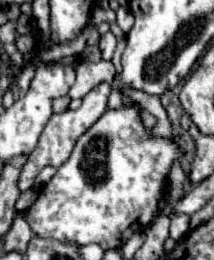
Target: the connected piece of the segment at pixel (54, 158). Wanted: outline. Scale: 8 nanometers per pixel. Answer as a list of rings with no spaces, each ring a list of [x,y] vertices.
[[[101,83],[101,87],[95,87],[89,95],[83,97],[83,105],[81,105],[79,109],[75,109],[75,111],[65,111],[65,113],[53,115],[53,117],[49,119],[49,123],[45,125],[45,129],[43,129],[43,133],[41,133],[41,137],[39,137],[37,147],[33,149],[33,153],[29,155],[29,161],[25,163],[25,167],[23,167],[23,171],[21,171],[21,177],[19,177],[19,189],[21,189],[21,191],[27,191],[27,189],[33,185],[35,175],[37,175],[43,167],[47,167],[47,165],[61,167],[61,165],[69,159],[69,155],[71,155],[71,151],[73,151],[77,139],[107,111],[107,97],[109,97],[109,91],[111,91],[111,85]]]

